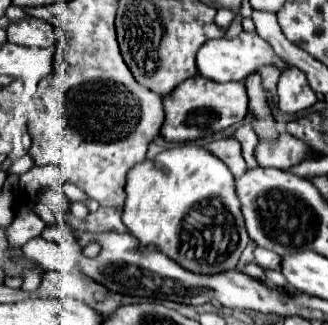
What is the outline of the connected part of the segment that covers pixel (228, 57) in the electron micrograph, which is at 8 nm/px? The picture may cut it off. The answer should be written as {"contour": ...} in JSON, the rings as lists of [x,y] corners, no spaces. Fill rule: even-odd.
{"contour":[[[242,32],[234,40],[206,40],[202,48],[198,50],[198,74],[214,80],[214,82],[230,82],[230,80],[244,80],[248,74],[260,70],[264,64],[276,64],[278,68],[284,68],[286,64],[274,54],[268,42],[264,42],[256,32]]]}

